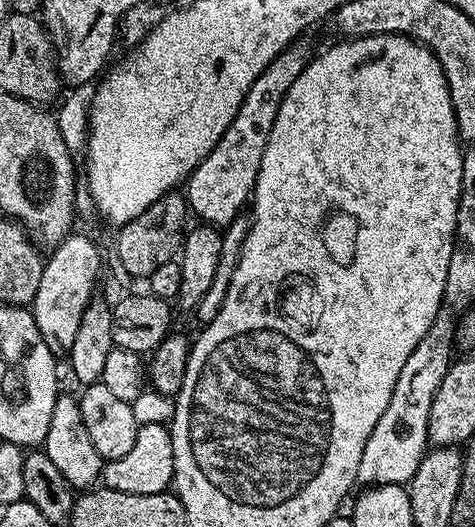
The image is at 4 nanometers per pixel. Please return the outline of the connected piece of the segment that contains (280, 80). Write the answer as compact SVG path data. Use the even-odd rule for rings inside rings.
M293 43L282 50L254 79L254 83L246 90L246 99L242 99L242 107L238 107L238 115L234 115L234 123L218 139L214 151L198 163L198 167L188 176L186 182L186 204L193 214L196 213L201 222L213 227L227 227L231 221L241 216L240 209L249 204L252 189L258 179L258 167L262 163L262 151L266 151L266 139L270 139L270 131L274 131L274 119L278 119L278 107L282 107L282 99L286 99L286 91L290 91L294 79L302 75L308 66L310 52L301 43Z

